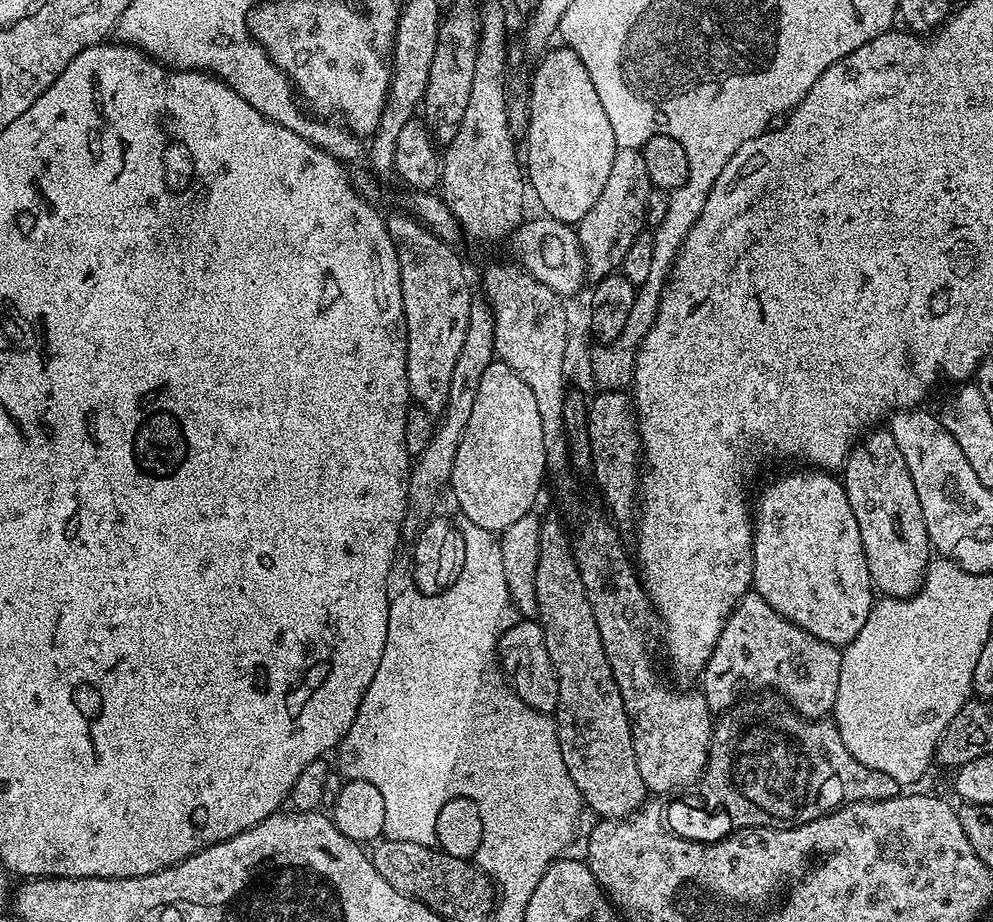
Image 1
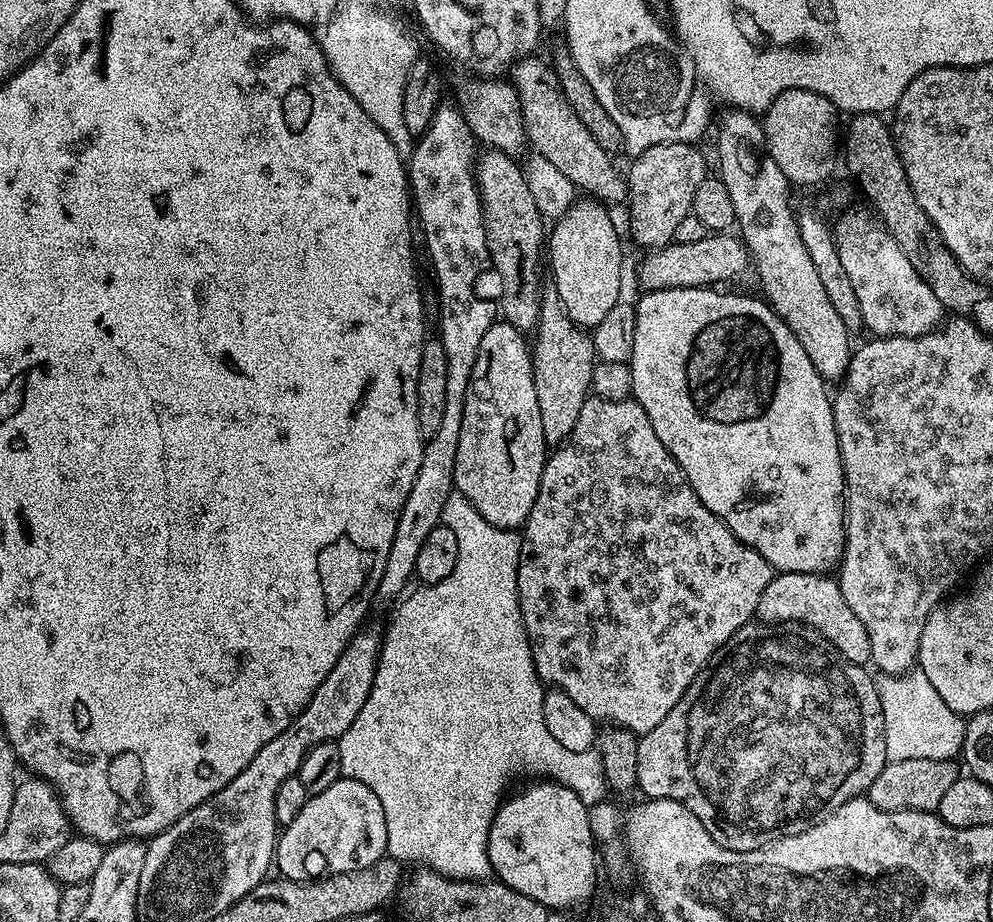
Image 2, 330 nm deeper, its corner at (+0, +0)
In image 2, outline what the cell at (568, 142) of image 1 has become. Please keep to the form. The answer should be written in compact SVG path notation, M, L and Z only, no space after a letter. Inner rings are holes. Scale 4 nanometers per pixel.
M580 198L568 208L563 217L551 225L546 240L546 260L552 263L551 283L558 298L564 303L566 314L585 330L593 330L601 320L622 300L620 271L624 268L624 252L620 249L620 236L607 207L595 198Z

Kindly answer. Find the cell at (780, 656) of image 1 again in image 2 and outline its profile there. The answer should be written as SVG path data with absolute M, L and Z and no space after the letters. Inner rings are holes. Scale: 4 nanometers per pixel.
M781 572L773 575L770 586L766 586L766 590L762 590L762 596L758 598L756 616L764 619L768 624L774 623L775 620L801 620L802 623L809 624L809 629L821 632L832 643L834 650L838 650L838 654L849 660L851 664L867 665L872 659L870 634L866 634L866 626L862 626L858 614L854 614L854 610L846 606L846 598L842 598L840 581L831 575L801 572Z

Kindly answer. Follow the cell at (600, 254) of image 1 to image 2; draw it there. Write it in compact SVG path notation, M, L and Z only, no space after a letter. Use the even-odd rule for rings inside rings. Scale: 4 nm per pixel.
M677 142L675 144L659 144L650 146L645 152L639 153L632 164L632 169L627 169L626 179L628 182L628 224L632 227L632 236L646 250L655 250L664 247L665 244L673 243L674 229L682 222L682 218L690 215L694 202L694 190L706 179L704 172L708 164L704 161L702 153L696 149L697 145L692 142Z

